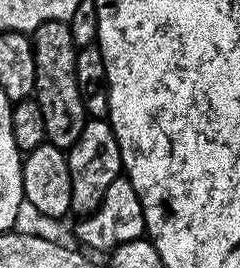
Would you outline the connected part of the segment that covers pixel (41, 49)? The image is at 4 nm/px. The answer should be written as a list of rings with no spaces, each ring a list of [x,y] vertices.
[[[48,21],[32,34],[37,68],[37,87],[35,100],[43,111],[45,140],[48,144],[68,150],[83,135],[87,114],[83,99],[79,95],[79,83],[75,83],[75,59],[79,46],[71,35],[68,24],[64,21]]]

